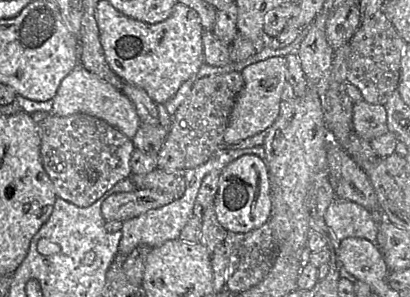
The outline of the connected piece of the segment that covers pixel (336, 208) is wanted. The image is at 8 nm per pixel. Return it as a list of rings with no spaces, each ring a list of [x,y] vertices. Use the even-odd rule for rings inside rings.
[[[336,198],[327,208],[324,219],[340,241],[346,238],[377,241],[380,221],[358,203]]]

